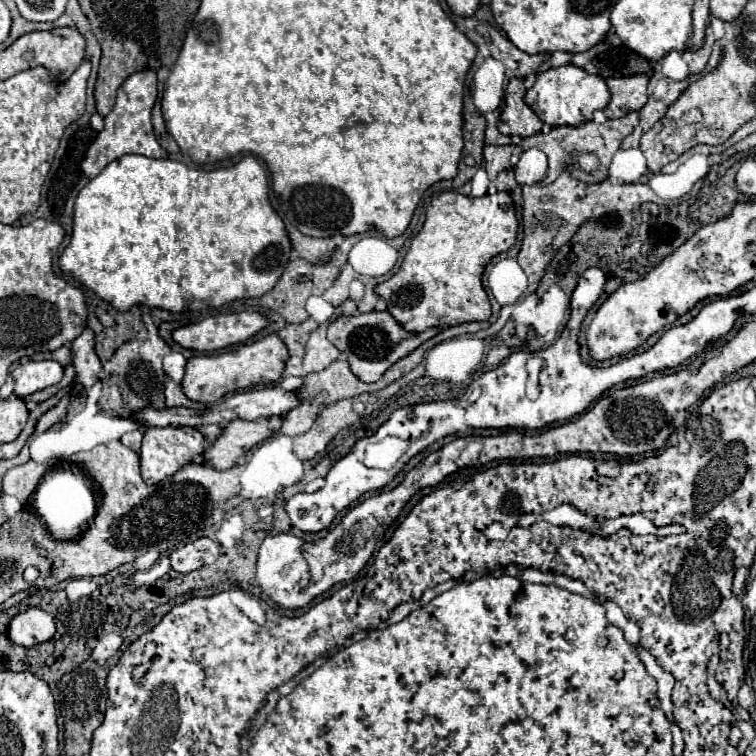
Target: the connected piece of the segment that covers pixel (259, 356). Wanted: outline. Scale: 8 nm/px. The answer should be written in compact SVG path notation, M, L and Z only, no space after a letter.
M271 333L251 345L243 345L233 351L225 351L219 355L195 355L187 361L185 367L185 377L181 381L181 389L185 397L201 403L213 403L221 399L223 395L237 391L237 389L247 389L257 383L275 383L283 375L285 363L289 359L289 351L285 343L279 339L279 335Z

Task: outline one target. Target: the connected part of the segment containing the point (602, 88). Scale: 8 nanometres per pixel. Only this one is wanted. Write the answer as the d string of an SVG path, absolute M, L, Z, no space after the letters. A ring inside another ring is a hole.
M563 65L537 75L535 85L525 93L525 103L537 113L537 117L553 127L559 125L581 125L593 119L593 111L609 105L611 93L603 77L591 75L581 67Z

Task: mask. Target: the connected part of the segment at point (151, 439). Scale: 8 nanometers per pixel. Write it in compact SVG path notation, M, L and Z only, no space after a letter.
M149 427L145 429L143 447L141 447L141 477L147 485L159 483L165 477L171 477L177 469L187 465L195 455L205 451L205 439L195 427Z

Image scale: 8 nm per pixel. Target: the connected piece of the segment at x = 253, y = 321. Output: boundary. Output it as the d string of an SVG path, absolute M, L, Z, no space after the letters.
M223 313L175 329L173 341L193 351L215 351L247 341L257 331L265 329L267 323L261 313Z

